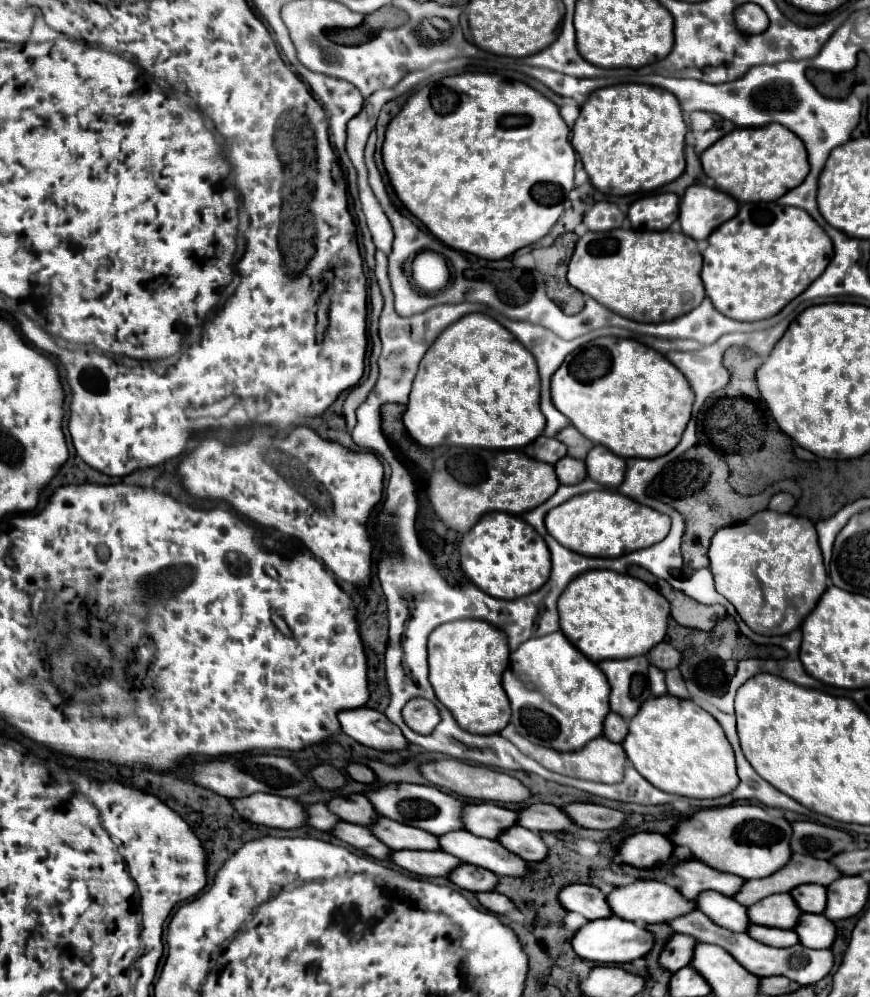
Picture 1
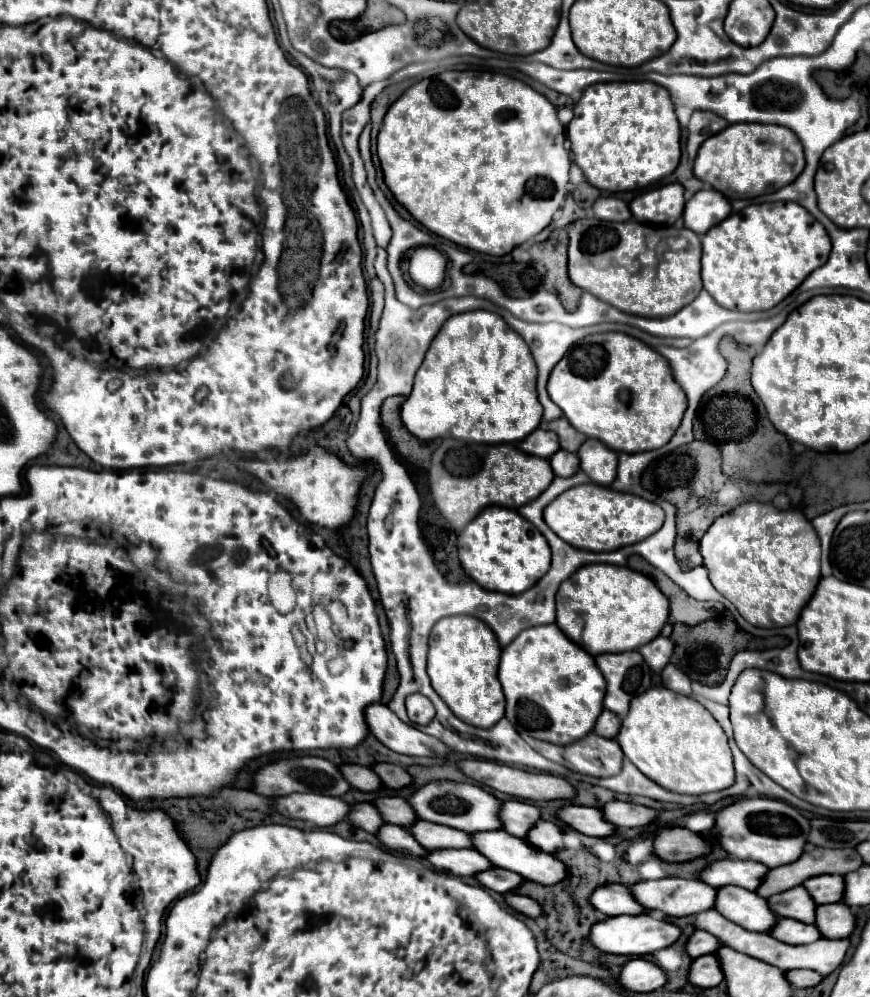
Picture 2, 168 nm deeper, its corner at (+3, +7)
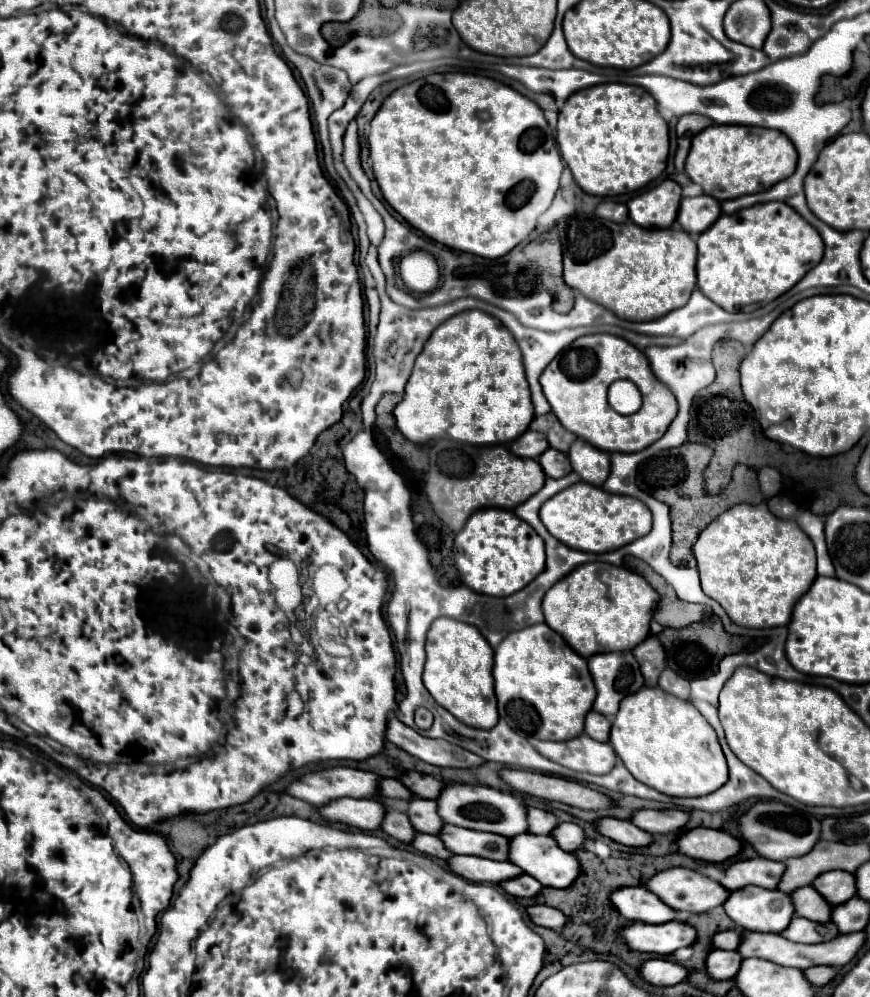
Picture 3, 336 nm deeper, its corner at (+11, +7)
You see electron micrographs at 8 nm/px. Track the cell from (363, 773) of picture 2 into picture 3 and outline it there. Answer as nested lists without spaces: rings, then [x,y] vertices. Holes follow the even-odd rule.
[[[396,778],[380,780],[378,792],[380,792],[380,796],[386,796],[386,798],[402,798],[402,800],[410,800],[412,798],[412,792],[406,786],[402,786]]]

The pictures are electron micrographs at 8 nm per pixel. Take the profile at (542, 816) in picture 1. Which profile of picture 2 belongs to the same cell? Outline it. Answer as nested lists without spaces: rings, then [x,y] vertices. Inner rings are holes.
[[[568,804],[558,812],[560,820],[570,824],[572,828],[576,828],[578,832],[586,834],[586,836],[612,836],[618,832],[618,828],[608,822],[602,814],[600,808],[586,808],[586,806],[576,806],[576,804]]]

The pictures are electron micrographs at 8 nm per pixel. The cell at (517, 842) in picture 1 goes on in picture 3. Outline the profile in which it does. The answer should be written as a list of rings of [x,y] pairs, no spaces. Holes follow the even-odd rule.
[[[560,822],[552,832],[550,836],[556,840],[556,844],[562,848],[562,850],[568,850],[568,852],[574,852],[582,846],[584,842],[584,832],[580,826],[572,824],[572,822]]]

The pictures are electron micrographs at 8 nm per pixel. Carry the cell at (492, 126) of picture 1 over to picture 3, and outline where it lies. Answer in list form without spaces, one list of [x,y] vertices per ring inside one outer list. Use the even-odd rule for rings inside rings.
[[[446,72],[446,74],[430,74],[422,80],[410,82],[398,90],[394,90],[384,104],[380,106],[380,110],[376,112],[376,116],[370,122],[370,134],[368,134],[368,146],[370,146],[370,160],[372,160],[372,170],[374,170],[374,178],[382,190],[384,200],[414,228],[422,230],[426,236],[430,236],[432,240],[446,244],[450,248],[456,250],[464,250],[464,252],[472,252],[484,258],[500,258],[504,254],[508,254],[516,244],[520,244],[534,228],[536,222],[540,218],[540,214],[544,214],[548,210],[548,206],[554,200],[554,194],[558,190],[558,182],[560,182],[560,174],[562,174],[562,160],[560,154],[556,150],[556,142],[552,136],[552,130],[544,118],[542,108],[528,100],[526,96],[522,96],[520,92],[504,86],[498,80],[492,78],[484,78],[484,76],[476,76],[476,74],[468,74],[468,72]]]

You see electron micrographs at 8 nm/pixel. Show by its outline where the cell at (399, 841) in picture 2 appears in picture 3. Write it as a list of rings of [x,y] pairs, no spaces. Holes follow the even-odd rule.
[[[422,832],[414,834],[410,846],[420,854],[426,854],[426,856],[432,856],[432,858],[438,858],[438,860],[446,860],[446,858],[452,856],[452,852],[448,852],[444,848],[440,838],[432,836],[432,834],[422,834]]]

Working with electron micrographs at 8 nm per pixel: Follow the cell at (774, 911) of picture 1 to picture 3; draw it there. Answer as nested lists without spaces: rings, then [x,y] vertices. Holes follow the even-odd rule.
[[[802,886],[800,890],[794,890],[790,898],[798,916],[814,922],[830,920],[830,904],[828,902],[824,904],[824,898],[812,886]]]

